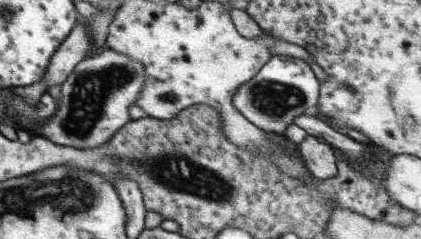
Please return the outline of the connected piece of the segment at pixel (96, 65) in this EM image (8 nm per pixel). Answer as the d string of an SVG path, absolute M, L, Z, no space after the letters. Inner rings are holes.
M107 48L98 55L85 57L71 71L65 82L61 84L62 99L55 115L47 123L34 126L32 136L43 137L52 143L84 149L104 145L120 128L130 122L129 108L134 105L144 89L146 72L144 64L134 61L130 56Z

